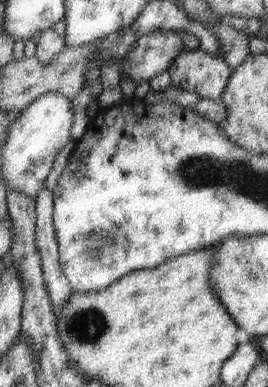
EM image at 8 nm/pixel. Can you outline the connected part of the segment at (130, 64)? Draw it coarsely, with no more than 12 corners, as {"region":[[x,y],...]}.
{"region":[[183,30],[141,35],[122,62],[136,84],[184,51]]}

